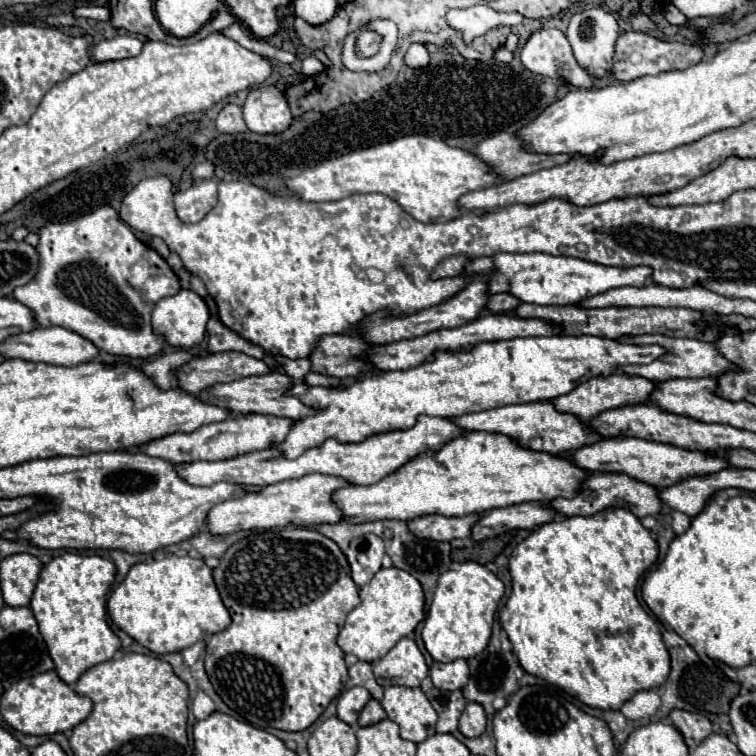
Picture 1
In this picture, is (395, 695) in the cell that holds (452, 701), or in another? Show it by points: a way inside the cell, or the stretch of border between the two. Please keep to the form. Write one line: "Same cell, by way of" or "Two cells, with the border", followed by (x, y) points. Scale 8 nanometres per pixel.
Two cells, with the border (427, 693), (428, 698), (430, 699), (432, 706), (434, 707), (434, 710), (438, 713), (438, 721), (435, 727), (436, 733)

